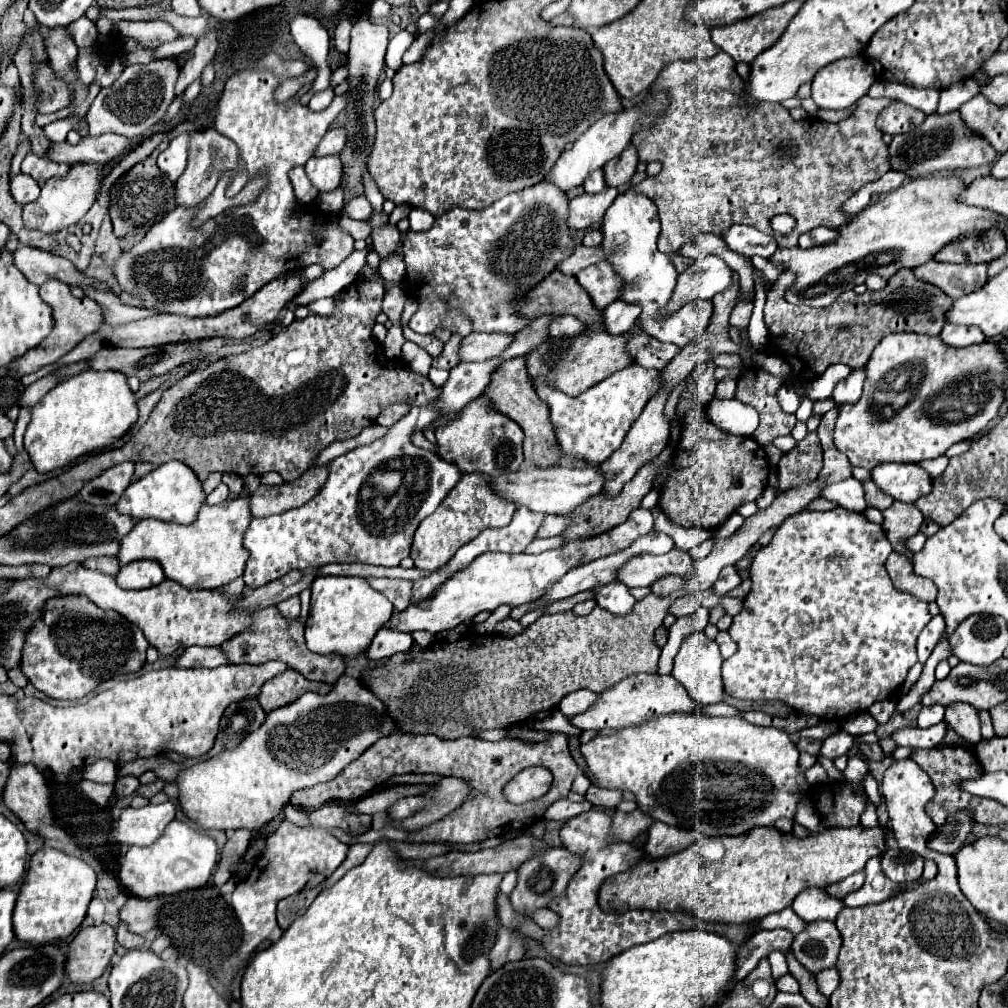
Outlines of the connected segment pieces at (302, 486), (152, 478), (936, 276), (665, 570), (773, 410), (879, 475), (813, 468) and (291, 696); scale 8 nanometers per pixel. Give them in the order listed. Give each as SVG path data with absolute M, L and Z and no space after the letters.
M317 466L303 472L297 480L285 482L281 486L265 486L261 484L251 494L251 516L265 518L273 514L283 514L287 510L303 506L307 500L315 496L315 492L327 480L327 468Z
M171 460L167 464L161 464L153 472L145 474L143 478L133 480L131 486L127 486L127 490L123 492L123 498L115 504L115 508L121 514L131 516L133 520L157 518L177 524L191 524L197 518L197 512L203 502L205 502L205 494L201 490L201 482L197 480L195 472L179 460Z
M933 260L913 268L913 272L919 280L939 286L953 300L979 290L989 280L987 264L941 264Z
M673 548L663 556L647 554L631 558L619 570L619 582L629 588L647 588L665 576L685 576L687 572L693 572L693 558L689 558L689 552Z
M745 366L737 378L737 392L735 398L743 404L755 406L761 416L759 428L755 430L753 438L761 446L769 444L777 436L787 436L795 428L797 418L793 414L785 414L777 400L777 390L785 384L783 378L773 376L767 370Z
M885 462L871 470L873 482L889 496L901 502L915 502L921 496L929 494L933 487L933 478L927 470L917 464L905 462Z
M809 432L793 450L785 452L779 462L779 490L815 480L823 468L823 450L817 432Z
M285 670L283 674L277 674L275 678L271 678L263 684L261 694L259 694L259 702L265 712L271 712L279 706L285 706L285 704L297 700L301 694L305 694L309 690L325 694L331 690L331 686L327 686L325 682L307 680L305 676L301 676L295 670Z

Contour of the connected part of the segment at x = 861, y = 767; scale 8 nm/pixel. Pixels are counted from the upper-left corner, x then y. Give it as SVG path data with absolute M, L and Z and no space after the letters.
M853 756L853 758L849 758L849 764L847 764L847 768L845 768L843 774L845 774L845 778L847 778L849 782L863 784L863 782L865 782L865 776L869 774L869 766L867 766L861 758Z

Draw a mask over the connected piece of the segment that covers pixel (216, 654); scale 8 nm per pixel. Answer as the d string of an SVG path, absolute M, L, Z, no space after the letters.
M189 646L175 660L175 668L215 668L221 664L227 664L227 658L215 646Z

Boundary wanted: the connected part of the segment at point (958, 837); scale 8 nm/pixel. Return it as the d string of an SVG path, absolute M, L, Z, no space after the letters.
M965 812L953 814L949 816L947 824L939 828L939 836L927 842L927 848L933 852L955 854L961 848L961 844L967 840L971 826L973 826L973 820L969 818L969 814Z

